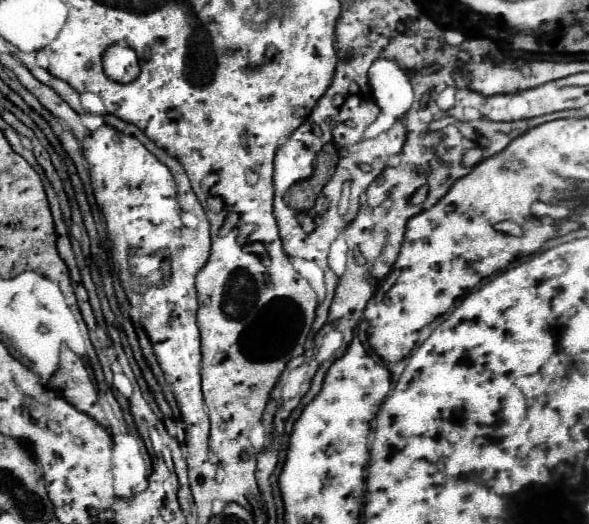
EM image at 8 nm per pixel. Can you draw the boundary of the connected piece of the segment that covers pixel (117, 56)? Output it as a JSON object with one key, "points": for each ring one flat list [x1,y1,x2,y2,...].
{"points":[[113,44,105,50,103,70,111,80,121,82,121,84,133,82,141,72,137,54,129,46,123,46,123,44]]}

